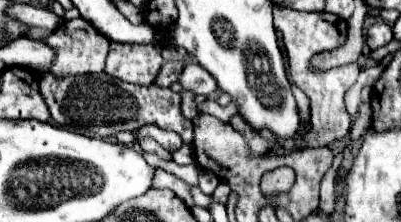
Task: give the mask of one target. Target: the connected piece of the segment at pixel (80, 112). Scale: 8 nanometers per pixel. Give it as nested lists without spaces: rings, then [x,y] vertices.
[[[105,72],[63,78],[61,82],[57,82],[53,74],[45,74],[39,82],[39,92],[57,124],[85,136],[113,138],[117,132],[137,132],[145,124],[155,124],[163,130],[177,132],[185,144],[193,142],[193,122],[181,116],[181,96],[157,84],[137,86],[121,82]]]

